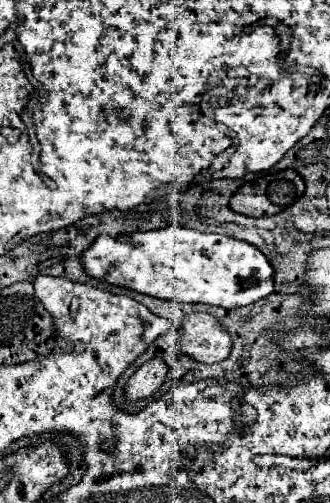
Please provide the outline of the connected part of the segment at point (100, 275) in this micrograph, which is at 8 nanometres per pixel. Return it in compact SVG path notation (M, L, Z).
M167 226L151 232L135 232L127 240L117 240L107 234L99 236L83 254L83 268L89 276L103 280L107 284L125 286L129 290L177 302L201 302L221 308L249 306L273 292L273 268L265 254L249 242L235 240L223 234L205 234L197 230L187 230L181 226Z

